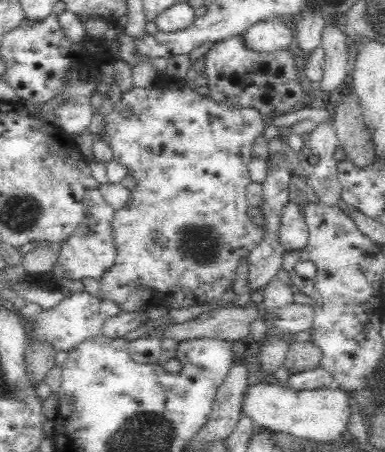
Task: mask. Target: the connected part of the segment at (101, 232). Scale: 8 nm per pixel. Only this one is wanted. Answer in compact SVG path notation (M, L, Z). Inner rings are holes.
M98 188L85 190L81 203L83 203L83 213L85 213L81 224L75 228L73 234L69 234L69 238L65 238L65 241L57 246L58 260L54 268L49 271L49 276L41 276L39 280L31 284L31 287L37 288L37 286L51 286L52 284L55 289L59 290L67 282L82 282L83 278L93 278L99 282L107 269L112 268L116 251L109 232L111 232L114 210L107 205Z

